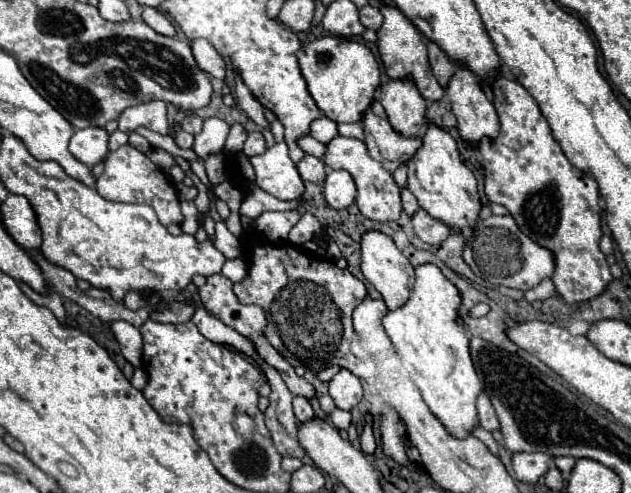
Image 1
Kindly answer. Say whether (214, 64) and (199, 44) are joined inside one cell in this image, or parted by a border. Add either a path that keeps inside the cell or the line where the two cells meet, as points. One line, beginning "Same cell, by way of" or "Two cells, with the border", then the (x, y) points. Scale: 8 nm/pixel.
Same cell, by way of (210, 54)

